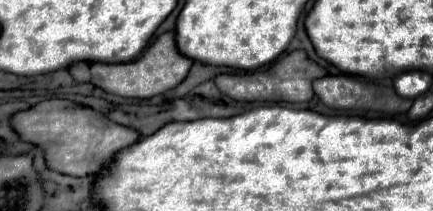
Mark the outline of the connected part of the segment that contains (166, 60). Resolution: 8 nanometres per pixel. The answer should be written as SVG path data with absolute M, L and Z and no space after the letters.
M167 31L167 33L159 35L143 51L143 55L137 57L135 61L131 61L131 63L121 63L121 65L91 63L91 83L105 89L107 93L113 93L113 95L149 99L153 95L165 93L169 89L173 89L175 85L179 85L187 77L191 65L193 65L193 61L189 57L181 55L177 45L175 45L175 31Z

